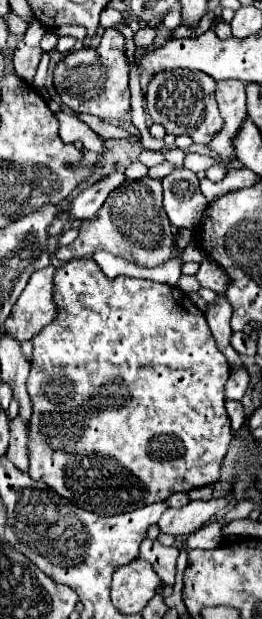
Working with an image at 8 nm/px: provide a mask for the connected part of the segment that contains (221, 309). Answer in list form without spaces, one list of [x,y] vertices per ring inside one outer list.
[[[218,295],[218,301],[214,305],[208,305],[206,321],[208,321],[210,329],[212,329],[212,335],[214,335],[216,343],[218,343],[218,349],[228,359],[230,367],[238,369],[238,367],[244,367],[244,361],[242,361],[242,355],[230,343],[230,339],[232,339],[230,315],[232,315],[232,307],[228,307],[228,301]]]

